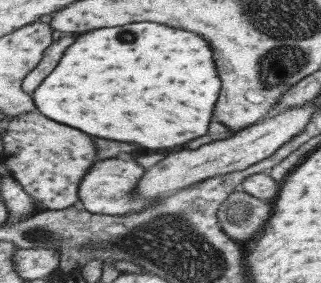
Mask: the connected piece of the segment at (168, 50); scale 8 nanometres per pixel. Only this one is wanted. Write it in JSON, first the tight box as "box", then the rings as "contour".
{"box":[30,22,219,148],"contour":[[[153,22],[89,30],[75,38],[63,52],[53,72],[30,93],[41,114],[59,124],[77,128],[89,136],[133,142],[143,148],[173,148],[207,132],[213,104],[219,96],[219,76],[207,42],[185,30]]]}

